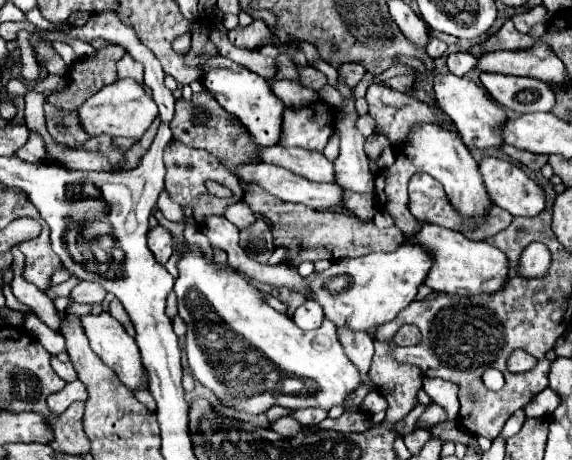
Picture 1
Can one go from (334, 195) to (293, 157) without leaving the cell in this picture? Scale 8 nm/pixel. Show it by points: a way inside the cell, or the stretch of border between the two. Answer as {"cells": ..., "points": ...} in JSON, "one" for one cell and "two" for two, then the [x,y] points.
{"cells":"two","points":[[261,162],[287,168],[294,172],[294,174],[299,174],[317,183],[336,183]]}

